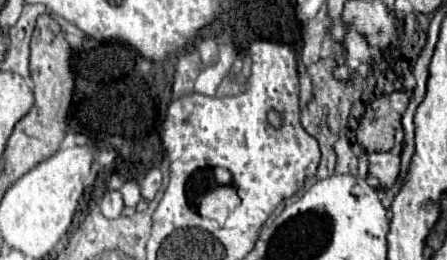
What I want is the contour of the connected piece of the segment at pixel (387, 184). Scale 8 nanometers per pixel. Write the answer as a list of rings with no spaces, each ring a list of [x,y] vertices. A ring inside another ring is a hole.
[[[372,152],[370,154],[370,174],[380,180],[380,188],[392,188],[400,174],[400,154],[398,152]]]

